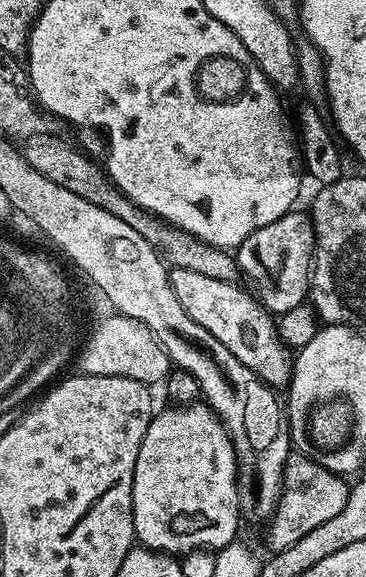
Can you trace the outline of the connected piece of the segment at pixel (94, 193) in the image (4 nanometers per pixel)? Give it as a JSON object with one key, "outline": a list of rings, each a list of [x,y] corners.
{"outline":[[[50,133],[35,135],[26,140],[23,156],[42,176],[49,178],[49,181],[53,181],[63,189],[68,189],[71,193],[76,193],[82,200],[105,209],[107,213],[120,217],[121,221],[125,221],[131,229],[141,233],[141,237],[145,237],[151,247],[159,252],[165,267],[185,269],[187,272],[204,274],[205,277],[212,277],[213,280],[226,283],[236,284],[239,281],[241,272],[238,260],[228,250],[211,246],[201,241],[196,235],[137,206],[118,186],[112,183],[100,164],[98,166],[81,152],[65,145],[63,140],[51,136]]]}

